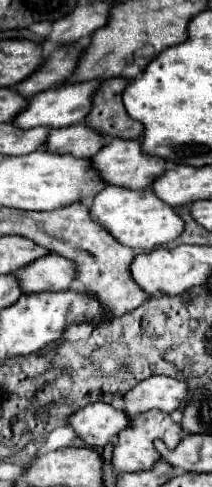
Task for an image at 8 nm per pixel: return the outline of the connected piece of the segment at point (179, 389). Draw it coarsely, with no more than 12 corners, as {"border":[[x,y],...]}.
{"border":[[153,375],[123,395],[129,417],[181,407],[187,385]]}

